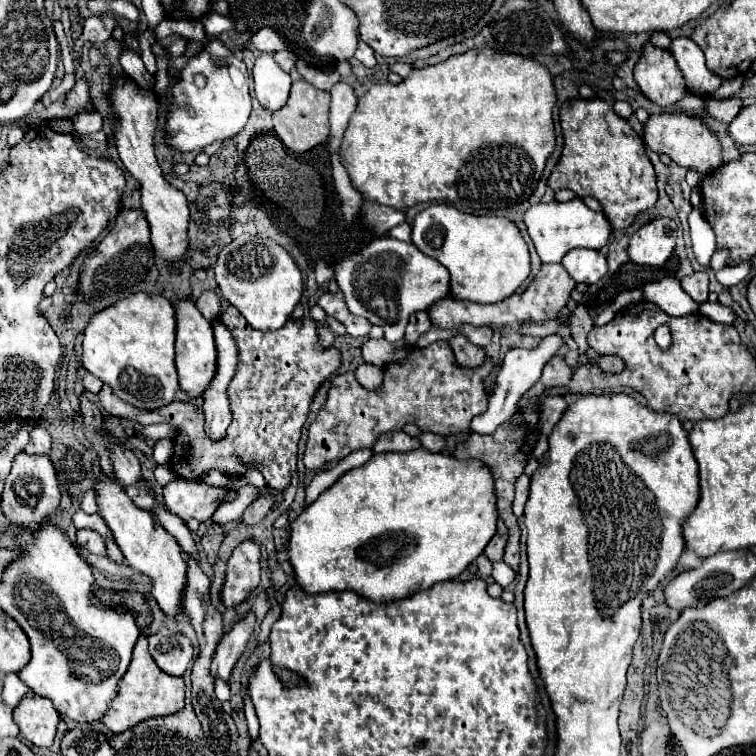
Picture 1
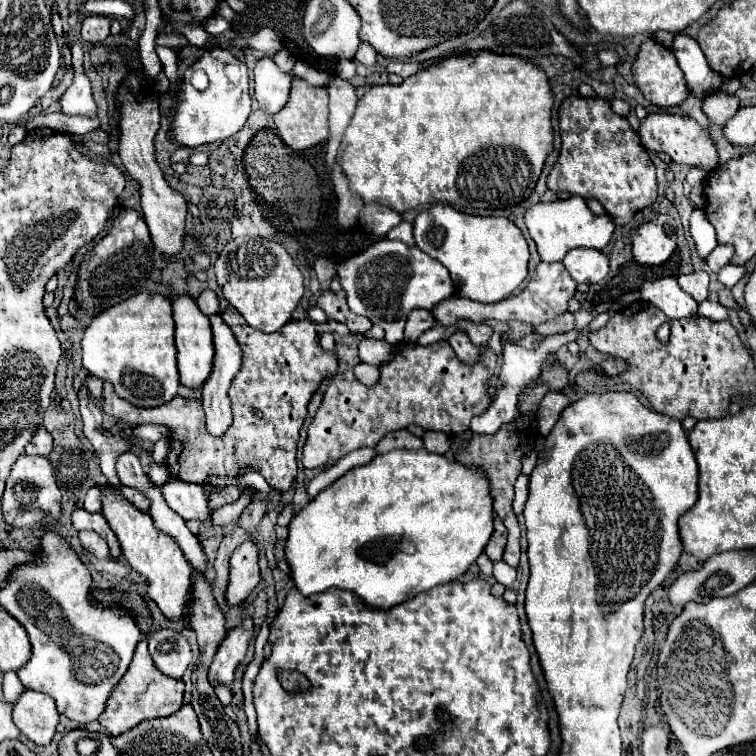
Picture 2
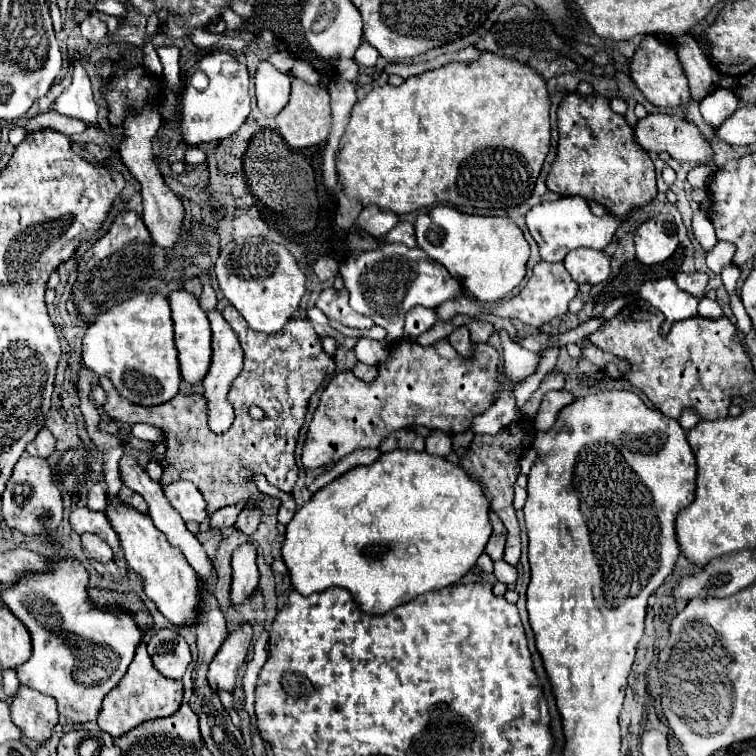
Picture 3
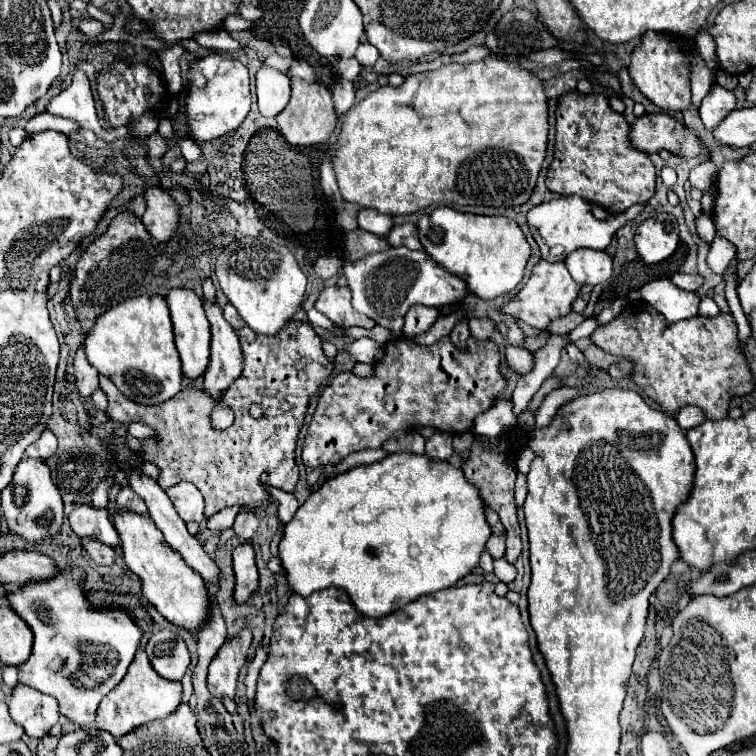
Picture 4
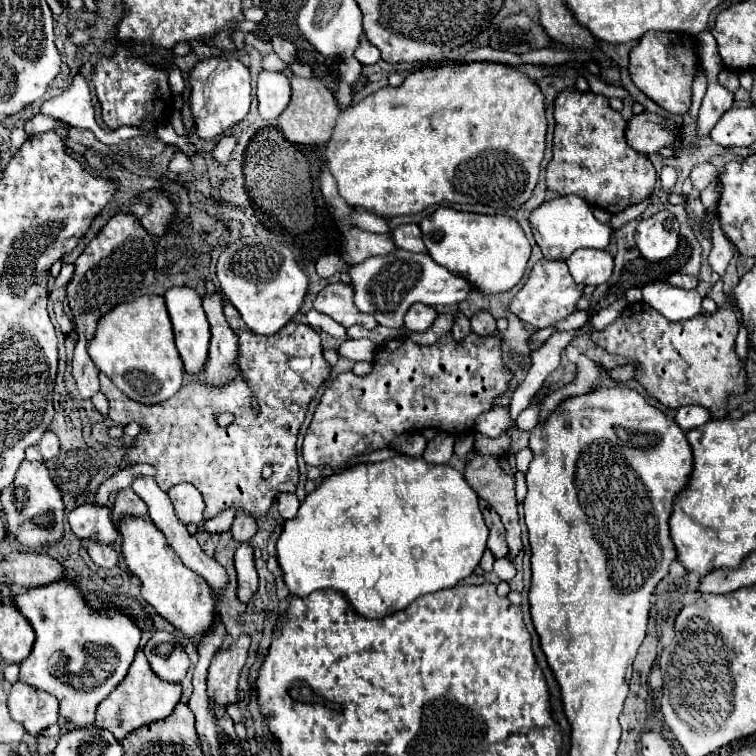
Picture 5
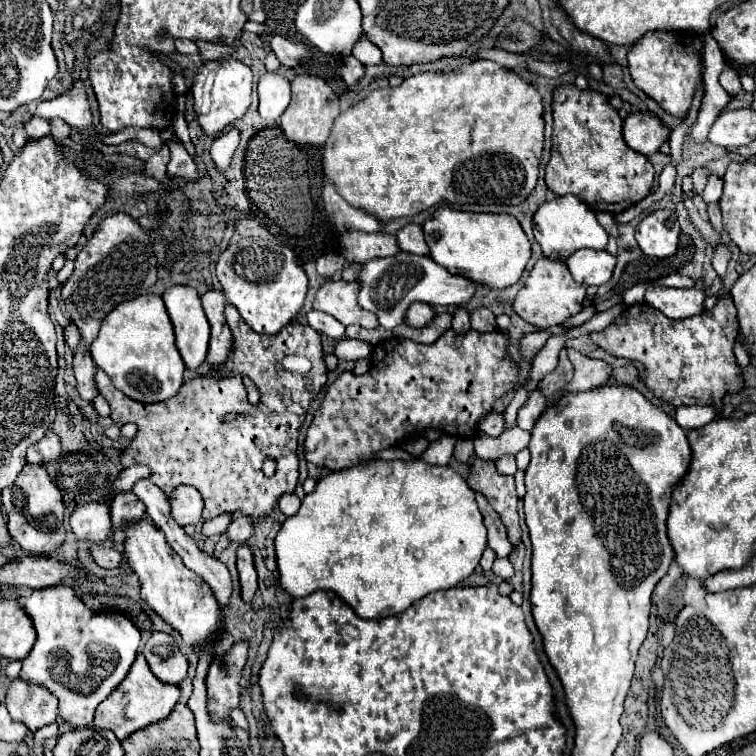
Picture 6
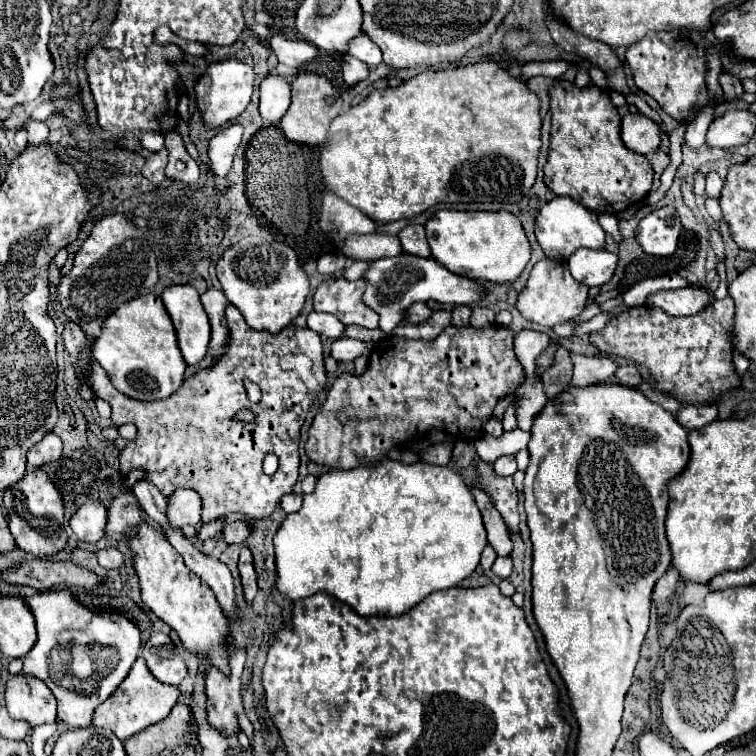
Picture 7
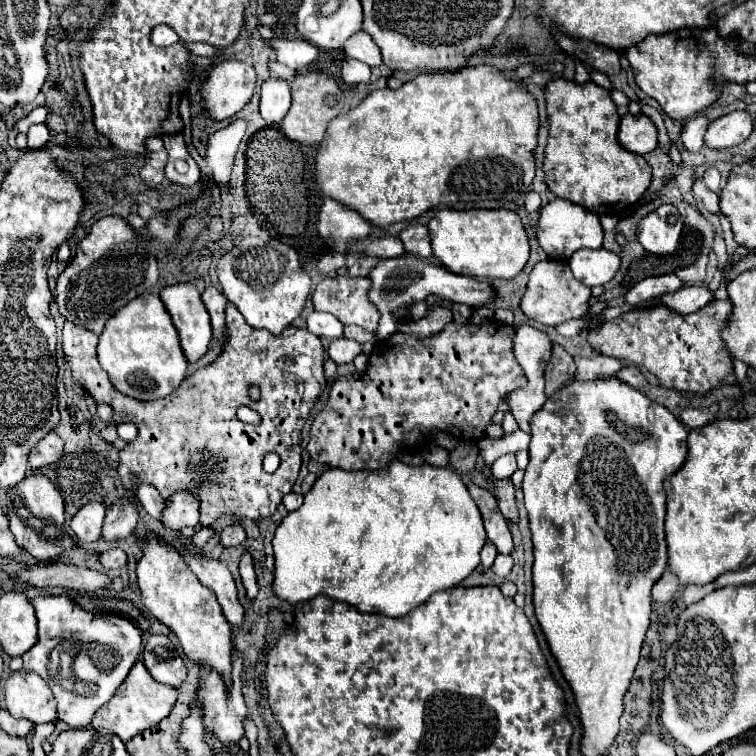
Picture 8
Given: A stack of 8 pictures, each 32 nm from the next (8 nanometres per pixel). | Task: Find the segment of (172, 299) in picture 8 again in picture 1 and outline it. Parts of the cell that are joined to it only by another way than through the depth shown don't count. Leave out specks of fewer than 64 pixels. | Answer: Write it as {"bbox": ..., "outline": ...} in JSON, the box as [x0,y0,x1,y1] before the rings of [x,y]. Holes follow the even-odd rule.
{"bbox":[174,298,216,394],"outline":[[[182,298],[174,304],[176,308],[176,368],[178,368],[178,382],[180,388],[188,394],[200,394],[208,386],[216,372],[216,346],[210,322],[200,314],[194,300]]]}

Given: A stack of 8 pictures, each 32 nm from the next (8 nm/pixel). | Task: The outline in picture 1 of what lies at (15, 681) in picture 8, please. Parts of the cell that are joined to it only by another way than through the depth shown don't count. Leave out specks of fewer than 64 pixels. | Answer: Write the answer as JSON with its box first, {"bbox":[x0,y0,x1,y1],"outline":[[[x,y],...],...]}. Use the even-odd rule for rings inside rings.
{"bbox":[14,692,60,748],"outline":[[[28,692],[14,708],[14,722],[26,740],[34,746],[48,748],[54,742],[60,714],[56,712],[52,700],[36,692]]]}

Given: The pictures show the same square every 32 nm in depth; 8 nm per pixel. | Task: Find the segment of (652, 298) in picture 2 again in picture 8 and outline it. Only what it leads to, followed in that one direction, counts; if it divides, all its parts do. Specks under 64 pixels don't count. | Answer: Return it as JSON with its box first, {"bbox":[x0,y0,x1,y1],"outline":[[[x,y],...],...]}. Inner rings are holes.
{"bbox":[658,284,714,314],"outline":[[[700,284],[700,286],[684,286],[676,292],[664,294],[664,296],[660,296],[658,302],[672,308],[674,312],[690,314],[690,312],[696,312],[698,308],[702,308],[704,304],[708,304],[712,300],[714,300],[712,290],[704,284]]]}

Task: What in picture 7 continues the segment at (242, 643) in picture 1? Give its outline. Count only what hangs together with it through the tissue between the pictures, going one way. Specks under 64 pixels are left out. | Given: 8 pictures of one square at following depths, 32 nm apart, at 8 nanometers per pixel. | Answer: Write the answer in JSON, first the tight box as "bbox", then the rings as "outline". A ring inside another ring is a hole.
{"bbox":[206,650,246,736],"outline":[[[234,650],[230,654],[230,678],[220,674],[214,666],[206,674],[206,716],[208,724],[222,736],[238,736],[238,714],[244,712],[240,694],[240,676],[244,670],[246,652]]]}

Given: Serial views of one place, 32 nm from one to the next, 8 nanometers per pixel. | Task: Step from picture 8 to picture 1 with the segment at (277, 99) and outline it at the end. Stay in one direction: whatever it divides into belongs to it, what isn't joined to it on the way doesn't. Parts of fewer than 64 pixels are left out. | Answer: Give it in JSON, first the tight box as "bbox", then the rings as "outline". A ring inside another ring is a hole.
{"bbox":[254,54,290,112],"outline":[[[262,54],[254,64],[254,90],[258,102],[276,112],[282,108],[290,94],[290,74],[286,74],[270,54]]]}

